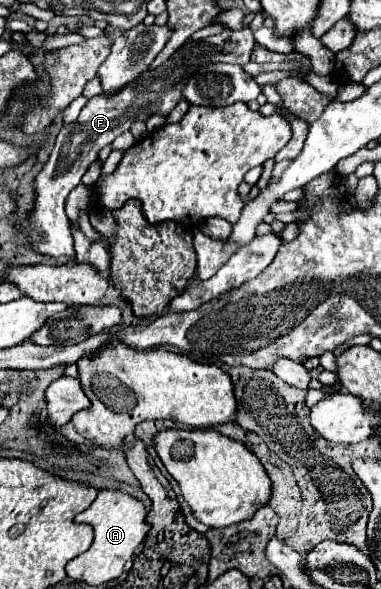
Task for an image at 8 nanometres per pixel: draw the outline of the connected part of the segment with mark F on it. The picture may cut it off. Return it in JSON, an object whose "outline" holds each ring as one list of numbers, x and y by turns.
{"outline":[[250,28,224,30,222,34,208,36,200,42,186,42,168,58,168,62,164,62,156,70,148,70,146,74,142,74,142,78,138,78,138,82,130,82,126,90,118,90,114,98,106,98,106,94,98,94,90,98,88,104,82,108,78,120,62,126,62,130,56,136,56,144,50,154,50,160,44,164,42,172,36,176,36,182,34,182,34,188,38,194,36,208,30,214,30,218,24,220,24,230,32,238,34,250,58,260,72,258,74,238,68,224,70,220,64,214,64,200,70,194,70,190,80,184,88,166,94,160,98,160,98,152,104,146,112,144,122,132,130,130,134,122,146,122,152,114,168,116,170,110,182,100,182,90,188,78,200,68,200,64,214,60,214,62,230,62,230,64,244,66,250,62,250,52,254,44,256,42]]}

